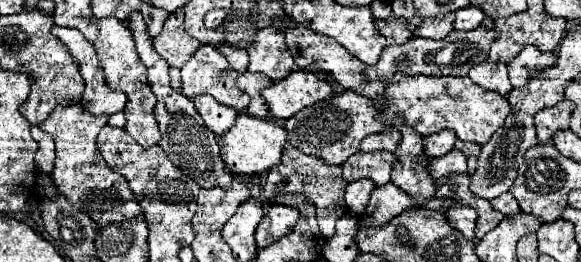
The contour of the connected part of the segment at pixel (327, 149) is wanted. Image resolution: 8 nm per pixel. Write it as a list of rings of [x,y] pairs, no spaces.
[[[344,90],[342,94],[334,94],[330,100],[316,102],[286,120],[288,140],[292,146],[300,148],[304,154],[318,156],[328,164],[344,164],[352,154],[360,150],[360,142],[376,132],[392,130],[386,122],[376,120],[376,102],[356,94],[352,90]]]

